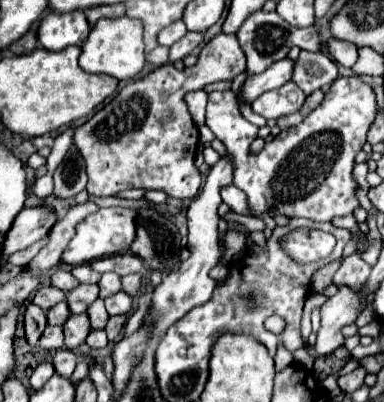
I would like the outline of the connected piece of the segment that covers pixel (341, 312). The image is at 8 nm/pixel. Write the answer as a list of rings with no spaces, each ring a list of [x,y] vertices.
[[[340,287],[338,295],[330,297],[320,308],[321,327],[318,341],[314,345],[316,355],[334,353],[344,345],[344,337],[340,333],[342,325],[354,323],[360,313],[360,307],[366,305],[366,295],[358,297],[348,287]]]

